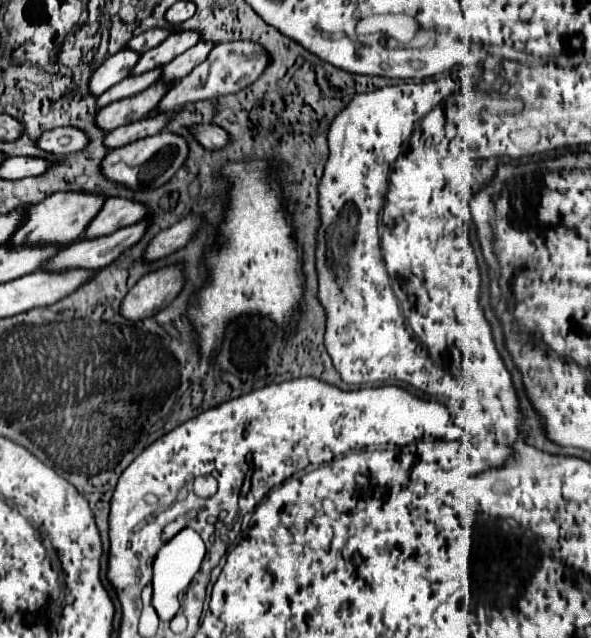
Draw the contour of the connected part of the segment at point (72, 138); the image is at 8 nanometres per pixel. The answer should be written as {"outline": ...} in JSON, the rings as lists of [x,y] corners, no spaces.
{"outline":[[[58,127],[58,129],[50,129],[50,131],[44,131],[42,137],[38,139],[40,149],[48,151],[50,155],[58,155],[58,157],[60,155],[78,153],[88,143],[90,143],[90,139],[78,127]]]}

